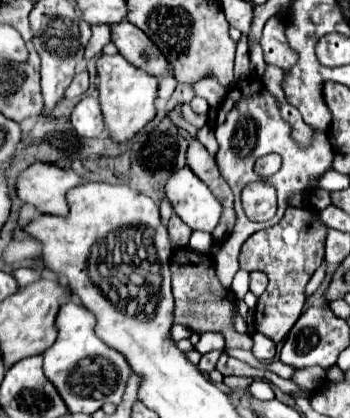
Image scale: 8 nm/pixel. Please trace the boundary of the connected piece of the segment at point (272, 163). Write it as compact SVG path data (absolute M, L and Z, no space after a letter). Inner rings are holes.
M278 155L260 157L260 159L256 161L256 167L254 167L254 171L258 173L258 177L262 177L262 179L274 175L278 169L280 169L280 157L278 157Z

